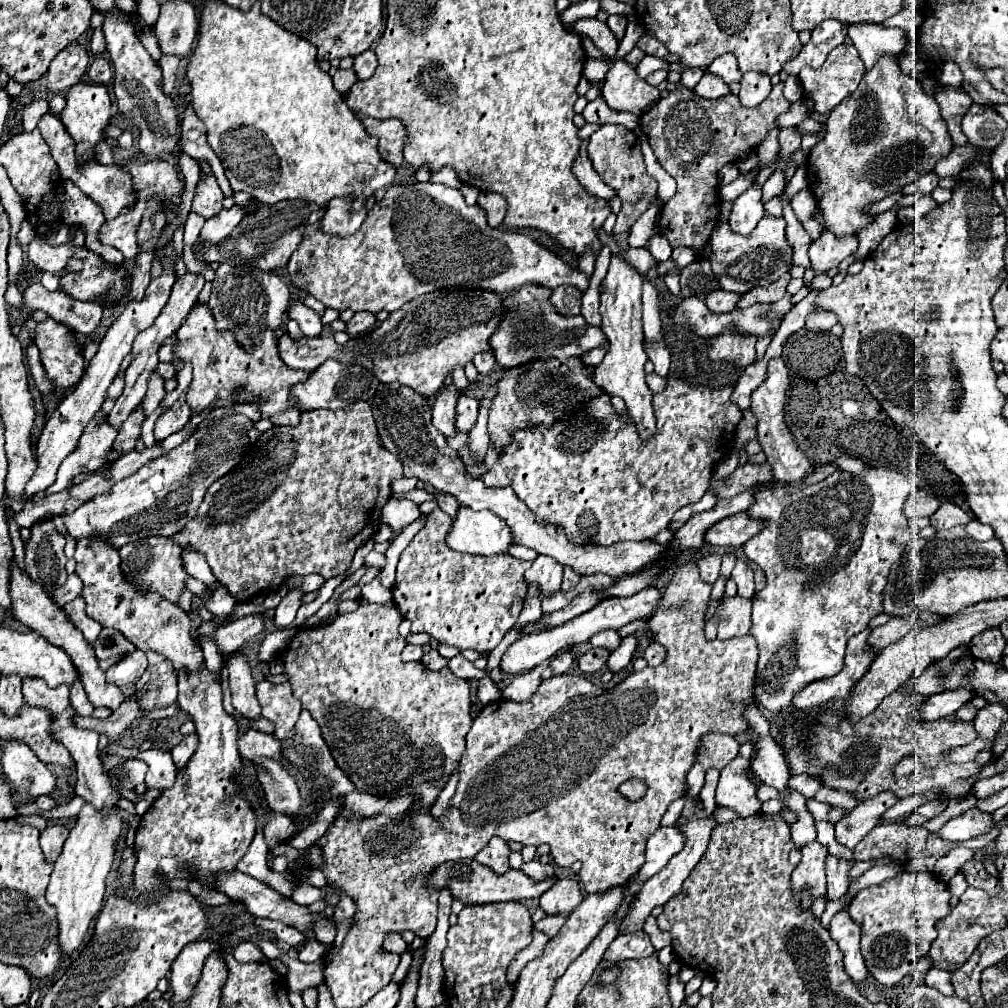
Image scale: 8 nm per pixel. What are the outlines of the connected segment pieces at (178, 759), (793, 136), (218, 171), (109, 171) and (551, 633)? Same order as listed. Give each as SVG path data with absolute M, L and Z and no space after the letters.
M192 732L192 734L184 736L184 740L178 746L172 748L172 758L174 758L174 764L178 768L184 768L186 766L188 758L194 754L196 744L198 744L198 736L196 736L196 732Z
M792 126L792 128L780 130L778 142L780 142L780 154L782 154L782 156L788 156L788 154L792 154L794 150L798 150L798 148L800 148L800 132L798 132L798 128Z
M184 110L182 114L182 150L190 154L194 160L206 160L212 166L214 176L218 178L218 184L226 197L233 197L234 190L230 188L228 180L224 178L224 170L220 160L214 156L212 148L206 144L206 128L204 122L192 112Z
M50 110L40 118L38 122L38 130L42 132L44 140L50 144L52 150L52 158L58 164L58 170L62 174L62 178L72 180L86 196L90 196L96 204L100 204L100 208L104 210L106 220L114 220L116 216L120 216L124 210L134 208L136 206L136 192L132 188L132 176L126 170L124 164L114 164L114 166L104 166L100 162L86 162L80 164L80 160L74 154L74 140L72 136L68 136L68 132L64 132L64 124L60 124L60 114L52 114Z
M648 586L632 596L624 596L624 598L604 598L600 604L596 604L596 608L592 608L592 612L584 612L580 616L576 616L574 620L568 620L562 626L556 626L552 630L544 630L544 632L534 632L534 634L524 634L520 636L502 656L502 664L500 668L508 674L520 674L524 670L530 670L534 666L538 666L540 662L552 658L556 652L560 652L562 648L570 646L570 644L580 644L586 642L588 638L592 638L594 634L602 632L602 630L620 630L624 624L638 620L638 618L650 618L654 612L660 610L662 604L662 592L654 586Z

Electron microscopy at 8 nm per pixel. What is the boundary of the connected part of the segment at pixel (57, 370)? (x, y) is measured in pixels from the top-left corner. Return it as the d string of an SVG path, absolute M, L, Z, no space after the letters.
M46 318L36 326L34 344L40 348L42 364L48 372L48 378L56 386L58 400L64 398L64 390L76 384L84 370L84 358L80 356L80 344L72 338L72 332Z

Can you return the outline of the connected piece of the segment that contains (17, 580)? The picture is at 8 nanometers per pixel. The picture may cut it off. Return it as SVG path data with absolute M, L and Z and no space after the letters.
M16 560L10 564L10 596L12 596L12 612L16 616L18 622L22 622L24 626L32 628L34 632L38 632L40 636L44 636L50 644L56 644L60 648L64 648L68 652L68 656L72 658L72 662L76 664L78 672L80 672L80 678L82 678L82 686L88 694L88 700L94 704L94 708L98 706L104 706L108 710L118 709L118 706L121 706L124 702L124 694L118 686L114 684L108 684L106 678L104 678L104 672L100 670L98 666L98 660L94 658L94 652L92 648L86 644L82 632L78 628L74 628L68 620L66 620L66 614L52 602L48 600L46 592L42 590L40 584L32 582L30 576L26 572L22 572L16 564Z

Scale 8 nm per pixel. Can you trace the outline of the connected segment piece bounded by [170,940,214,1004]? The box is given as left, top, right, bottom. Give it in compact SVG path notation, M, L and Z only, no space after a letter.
M196 940L192 944L186 944L176 956L170 968L170 987L174 993L174 1003L184 1004L192 996L192 990L202 972L202 952L212 950L214 946L208 946L208 942Z

